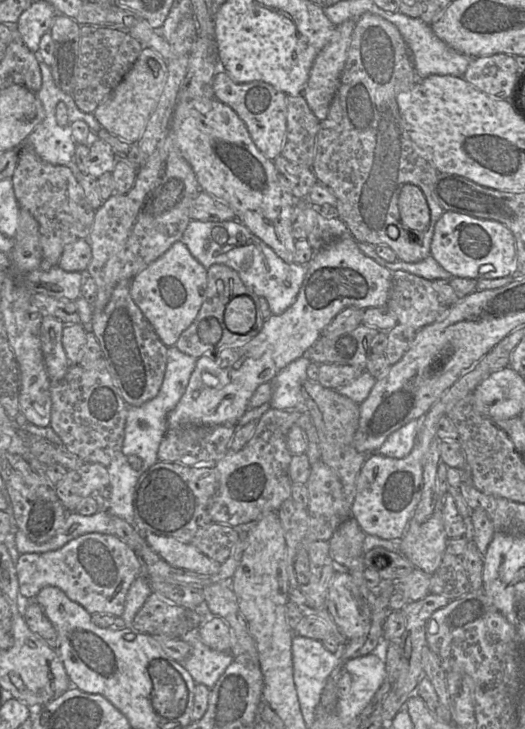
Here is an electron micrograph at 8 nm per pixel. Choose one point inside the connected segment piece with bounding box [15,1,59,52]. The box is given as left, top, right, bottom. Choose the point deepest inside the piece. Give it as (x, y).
(35, 22)

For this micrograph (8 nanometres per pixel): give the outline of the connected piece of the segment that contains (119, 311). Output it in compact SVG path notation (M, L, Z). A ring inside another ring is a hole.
M126 280L117 284L106 306L100 312L93 311L88 329L93 332L99 342L108 371L122 398L130 406L141 406L159 393L167 364L168 347L162 343L151 324L133 301L130 294L130 282Z

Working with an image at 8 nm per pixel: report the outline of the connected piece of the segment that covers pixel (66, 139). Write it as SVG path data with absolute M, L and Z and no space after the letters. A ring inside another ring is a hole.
M40 61L40 69L42 85L36 92L36 95L44 106L44 118L27 139L16 147L16 149L21 149L24 146L29 145L43 160L54 165L69 166L74 161L77 146L72 137L72 123L77 120L82 120L88 124L93 133L96 133L103 127L99 124L93 114L81 111L72 97L63 92L55 84L50 68L42 61Z

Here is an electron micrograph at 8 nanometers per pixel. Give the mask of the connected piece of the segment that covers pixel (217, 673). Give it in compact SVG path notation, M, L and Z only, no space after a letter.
M189 631L182 637L191 644L190 655L181 662L196 684L212 688L234 657L230 652L216 651L208 647L198 637L198 631Z

